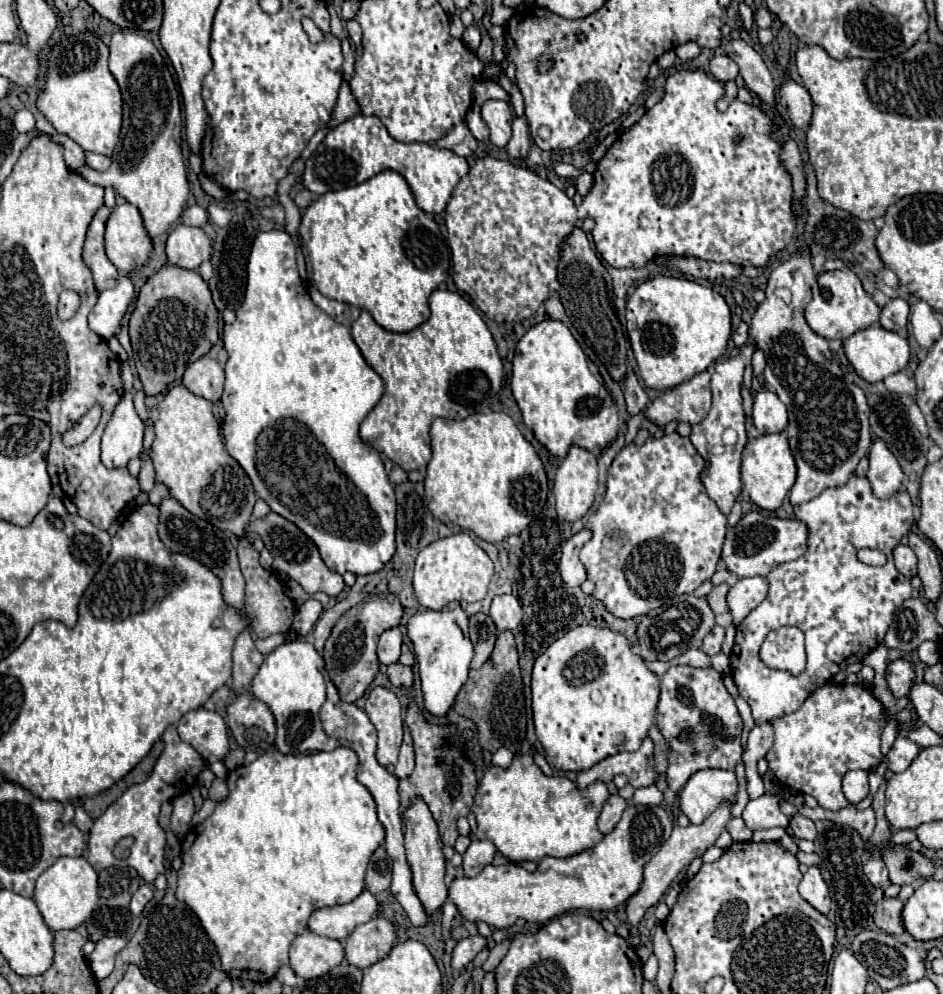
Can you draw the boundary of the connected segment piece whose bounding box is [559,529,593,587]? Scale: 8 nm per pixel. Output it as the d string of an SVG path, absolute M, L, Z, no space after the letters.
M581 529L579 533L575 533L563 547L563 555L561 555L561 577L569 587L579 587L585 579L587 579L587 571L579 559L579 551L581 547L591 539L591 531L589 529Z

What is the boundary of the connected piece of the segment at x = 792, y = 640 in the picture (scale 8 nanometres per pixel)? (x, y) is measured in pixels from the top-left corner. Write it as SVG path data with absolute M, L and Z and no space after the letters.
M781 627L777 631L771 631L763 641L761 659L773 669L785 669L793 675L799 675L801 651L805 651L801 629Z

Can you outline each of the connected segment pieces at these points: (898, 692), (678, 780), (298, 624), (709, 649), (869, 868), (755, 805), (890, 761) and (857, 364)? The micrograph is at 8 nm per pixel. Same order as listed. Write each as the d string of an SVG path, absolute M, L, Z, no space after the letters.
M897 659L897 661L891 661L887 665L885 679L887 679L889 691L899 699L899 697L905 697L909 693L909 685L913 685L913 681L915 681L915 671L913 671L909 661Z
M677 665L661 677L657 727L669 745L667 783L671 791L681 791L685 781L699 769L735 769L743 757L743 719L737 711L735 699L723 685L721 673L711 667L695 669Z
M313 599L307 601L307 603L303 603L299 607L299 611L297 611L297 617L295 617L295 623L293 623L293 631L299 637L305 637L313 629L313 625L315 625L315 621L317 621L317 617L319 617L321 611L323 611L321 603L317 603Z
M715 625L713 631L703 639L703 653L707 655L717 655L721 651L721 643L725 639L725 629L721 625Z
M871 857L867 863L865 863L865 875L867 879L875 885L875 887L883 887L889 883L889 877L887 877L887 869L885 869L885 863L879 859L879 857Z
M761 795L759 799L753 799L747 803L743 811L743 819L749 829L771 829L771 827L783 827L787 829L789 819L779 809L779 797L777 795Z
M897 737L887 753L887 769L893 773L905 771L911 765L911 761L917 757L917 753L919 753L917 743L913 743L907 737Z
M879 323L867 327L863 331L857 331L849 339L845 339L843 341L843 351L845 351L847 359L849 359L849 363L855 367L857 375L861 379L865 379L867 383L877 383L877 381L883 381L891 373L903 371L907 367L909 355L911 355L907 339L893 333L893 331L881 329Z

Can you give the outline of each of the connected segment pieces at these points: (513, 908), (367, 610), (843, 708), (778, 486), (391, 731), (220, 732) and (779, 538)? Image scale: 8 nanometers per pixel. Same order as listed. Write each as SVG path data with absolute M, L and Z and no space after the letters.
M629 803L623 811L621 821L615 825L611 833L607 833L593 849L585 849L571 857L543 857L541 863L533 873L527 873L523 867L513 863L493 867L487 865L477 877L455 877L451 883L451 899L457 905L459 913L469 921L485 921L497 929L509 929L517 919L525 919L527 923L545 925L547 921L573 911L573 909L587 909L587 911L617 911L621 909L629 897L633 897L643 883L643 869L649 859L659 851L659 845L667 841L671 835L673 821L669 819L667 811L661 805L635 805Z
M385 593L385 595L369 595L363 603L343 613L341 619L335 623L329 639L325 641L323 659L325 659L325 671L339 689L339 697L343 703L355 703L357 699L363 697L365 689L373 683L379 669L379 661L375 653L379 635L385 629L399 625L401 615L403 615L403 607L397 601L397 597L393 597L393 593Z
M823 685L809 695L809 699L801 705L799 711L773 719L771 723L775 727L775 743L773 743L773 749L767 753L767 761L779 785L795 793L813 795L819 801L819 805L829 811L839 811L847 807L849 801L845 799L841 791L843 775L849 769L873 771L883 761L881 709L883 709L881 701L865 685Z
M783 433L761 435L745 445L743 457L741 457L741 481L743 481L743 489L749 491L751 501L761 509L777 511L783 499L787 497L789 489L793 487L795 477L797 477L797 467L789 451L787 437Z
M373 687L363 709L379 733L377 761L383 767L389 763L395 765L403 741L403 717L397 695L385 687Z
M195 709L183 715L177 725L177 733L181 741L193 745L207 763L221 761L229 753L227 725L217 711Z
M757 511L747 513L739 525L727 531L723 555L727 569L737 577L761 575L765 577L771 569L781 563L799 559L807 549L807 525L799 519L779 519L779 517L763 517Z

